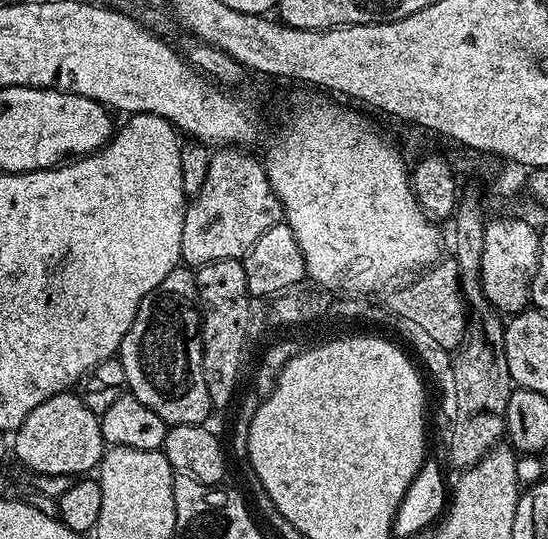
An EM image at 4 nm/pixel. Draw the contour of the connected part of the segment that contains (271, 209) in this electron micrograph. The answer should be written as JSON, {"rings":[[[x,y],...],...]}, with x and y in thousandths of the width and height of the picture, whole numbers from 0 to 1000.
{"rings":[[[407,271],[387,288],[374,345],[358,364],[347,365],[334,397],[330,482],[336,492],[359,501],[381,486],[442,482],[484,427],[498,427],[498,419],[518,414],[516,384],[491,338],[485,310],[474,299],[471,304],[451,282],[456,280],[436,271]]]}

